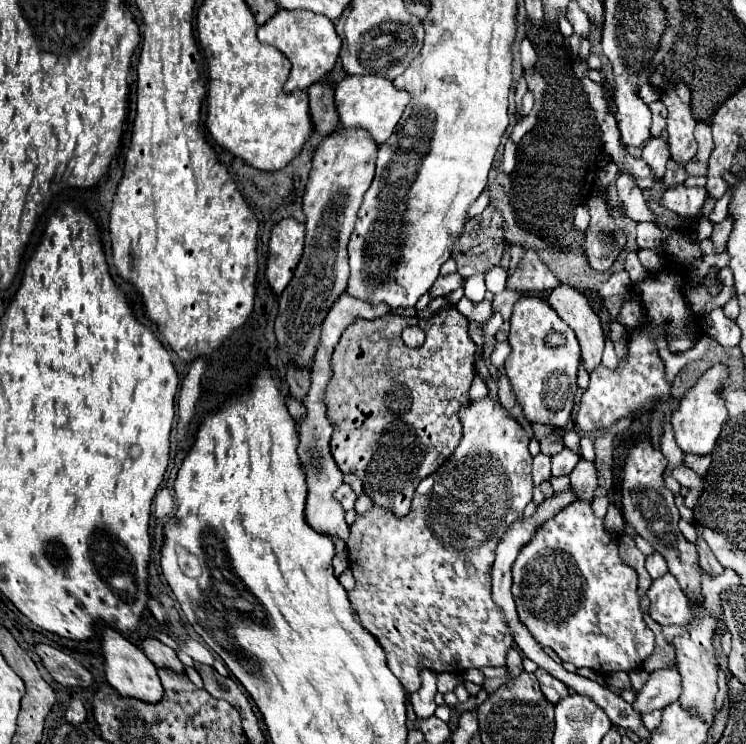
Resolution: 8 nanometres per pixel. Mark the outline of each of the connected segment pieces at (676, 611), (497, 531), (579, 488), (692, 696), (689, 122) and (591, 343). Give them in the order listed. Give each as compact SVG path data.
M670 573L652 581L648 589L650 615L660 625L688 625L692 619L690 603L684 597L676 577Z
M490 397L484 401L472 401L470 407L460 411L460 421L462 421L462 443L456 447L452 457L440 465L432 475L428 475L414 493L412 509L406 517L394 517L388 509L382 507L372 507L368 515L358 515L356 523L350 527L350 537L348 537L348 557L350 557L350 569L356 579L356 587L348 593L352 607L358 611L362 625L378 639L382 649L386 651L388 667L390 671L400 679L404 689L408 693L414 693L420 687L420 669L432 669L436 673L448 671L448 673L462 673L466 669L482 669L482 667L504 667L506 653L512 647L512 633L502 621L500 609L492 603L490 599L490 571L492 571L492 561L496 557L496 545L508 525L518 521L522 517L524 507L532 501L532 455L528 453L528 435L526 431L506 413L504 407L496 407Z
M580 459L580 463L570 473L570 481L578 499L586 499L586 501L594 499L594 491L598 487L598 473L590 461Z
M700 607L694 611L694 617L700 617L700 623L692 627L688 633L676 637L672 643L676 647L676 667L682 675L682 695L680 695L680 705L698 717L702 717L708 725L714 723L716 717L716 693L718 693L718 673L716 673L716 657L714 657L714 629L716 621Z
M676 93L672 95L662 95L660 97L662 103L666 105L668 109L668 145L670 145L670 153L672 153L672 159L678 161L678 163L686 163L694 157L696 153L696 139L694 139L694 115L692 115L692 109L690 105L682 103L678 99Z
M562 281L548 295L548 303L576 333L582 347L584 367L590 373L596 369L596 365L600 365L604 351L604 331L600 331L600 317L592 311L588 299L566 281Z

